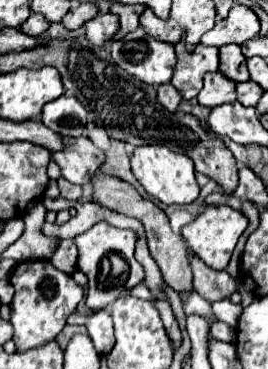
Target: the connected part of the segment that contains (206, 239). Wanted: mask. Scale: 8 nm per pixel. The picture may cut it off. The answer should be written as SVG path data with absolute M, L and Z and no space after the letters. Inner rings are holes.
M207 207L199 217L195 217L189 225L185 225L181 229L181 235L189 247L189 251L199 257L205 265L209 265L211 269L225 269L229 259L231 259L231 253L237 245L237 239L241 237L241 233L245 231L247 227L247 217L231 207Z

